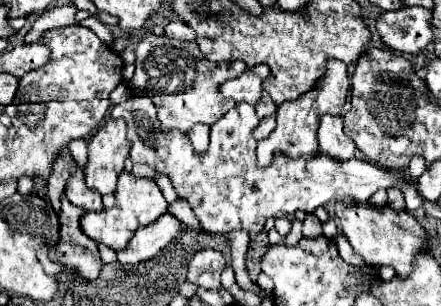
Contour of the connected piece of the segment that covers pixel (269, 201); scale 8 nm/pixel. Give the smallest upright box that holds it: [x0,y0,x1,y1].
[112,95,422,235]

